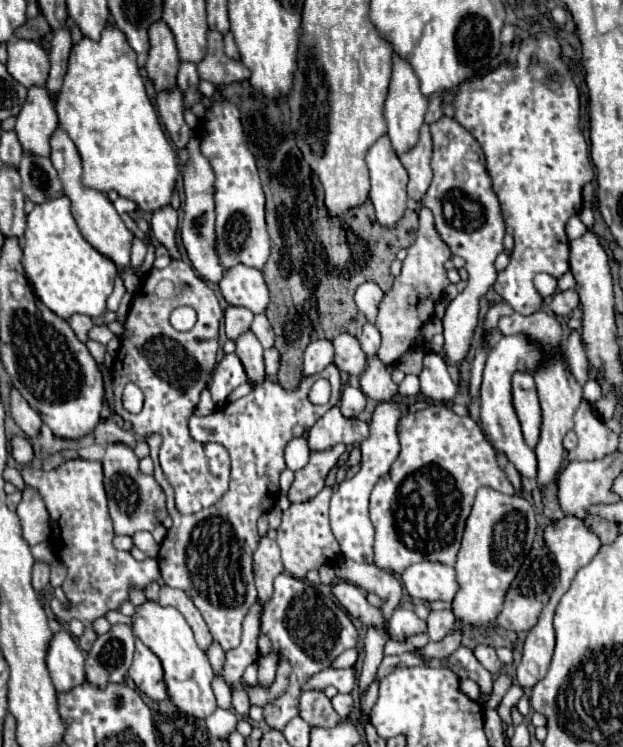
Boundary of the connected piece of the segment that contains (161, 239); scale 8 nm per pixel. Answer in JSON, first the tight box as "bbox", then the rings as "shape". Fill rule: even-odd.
{"bbox":[150,205,180,259],"shape":[[[170,205],[156,211],[152,215],[150,227],[152,227],[152,237],[168,249],[170,259],[180,259],[180,251],[176,247],[176,227],[178,227],[176,211]]]}

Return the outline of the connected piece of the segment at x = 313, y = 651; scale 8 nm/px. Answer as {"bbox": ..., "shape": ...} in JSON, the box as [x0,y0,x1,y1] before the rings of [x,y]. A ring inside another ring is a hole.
{"bbox":[260,573,358,731],"shape":[[[282,573],[274,581],[272,601],[264,607],[260,633],[268,635],[272,639],[272,649],[278,651],[280,657],[286,657],[292,665],[290,687],[284,693],[284,697],[278,697],[276,701],[264,707],[264,719],[268,727],[282,731],[290,719],[300,715],[298,699],[302,693],[302,685],[312,675],[320,673],[322,669],[328,669],[340,653],[356,647],[358,631],[352,625],[348,613],[342,607],[338,607],[330,597],[326,597],[320,591],[316,593],[316,589],[308,583],[304,585],[304,581]],[[304,593],[306,593],[306,601],[304,601]]]}

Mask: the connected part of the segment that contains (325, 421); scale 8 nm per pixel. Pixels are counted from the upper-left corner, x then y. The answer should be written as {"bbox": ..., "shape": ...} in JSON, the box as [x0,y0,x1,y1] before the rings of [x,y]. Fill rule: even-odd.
{"bbox":[308,407,370,451],"shape":[[[332,407],[316,425],[308,431],[310,451],[328,451],[334,445],[362,443],[370,435],[368,423],[358,419],[346,419],[338,407]]]}

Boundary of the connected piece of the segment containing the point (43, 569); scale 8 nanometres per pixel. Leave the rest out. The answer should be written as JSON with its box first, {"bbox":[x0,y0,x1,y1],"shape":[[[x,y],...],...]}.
{"bbox":[32,563,50,593],"shape":[[[34,563],[34,573],[32,573],[32,587],[36,593],[42,593],[42,589],[50,583],[50,567]]]}

